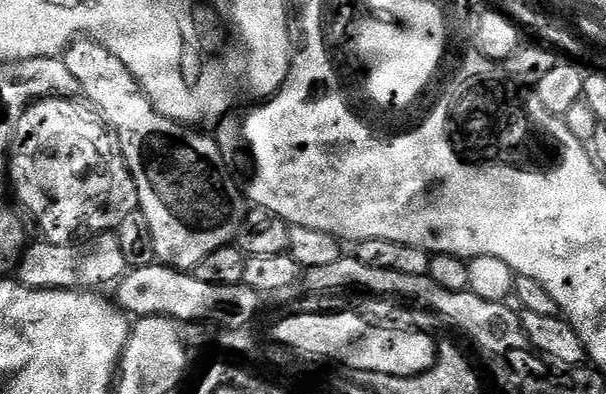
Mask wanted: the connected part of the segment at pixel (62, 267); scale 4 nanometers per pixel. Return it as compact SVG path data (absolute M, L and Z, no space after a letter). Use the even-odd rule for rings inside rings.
M94 234L81 242L69 244L41 243L31 243L27 247L16 269L18 283L26 288L47 288L69 292L98 290L101 289L101 284L113 285L127 275L126 259L124 253L120 251L117 235ZM82 242L83 244L78 244Z

